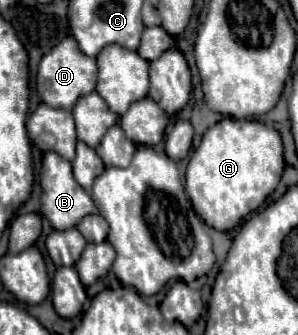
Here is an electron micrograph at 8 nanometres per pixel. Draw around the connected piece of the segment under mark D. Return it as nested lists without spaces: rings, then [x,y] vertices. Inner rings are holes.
[[[73,36],[61,40],[49,54],[43,56],[39,64],[37,92],[47,106],[71,110],[83,94],[91,94],[95,90],[95,84],[97,84],[97,62],[95,58],[87,58],[87,54],[79,50],[79,44],[75,42]]]

